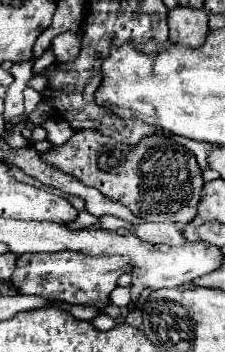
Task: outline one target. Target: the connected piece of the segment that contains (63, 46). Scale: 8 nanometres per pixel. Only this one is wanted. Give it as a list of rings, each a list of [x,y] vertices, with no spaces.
[[[60,33],[52,39],[50,45],[58,61],[74,61],[80,51],[80,33]]]

